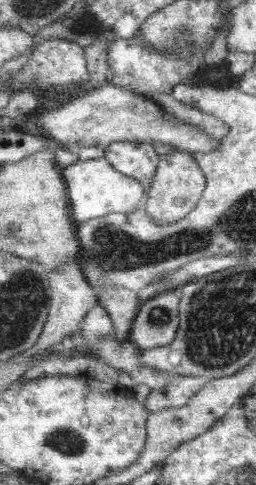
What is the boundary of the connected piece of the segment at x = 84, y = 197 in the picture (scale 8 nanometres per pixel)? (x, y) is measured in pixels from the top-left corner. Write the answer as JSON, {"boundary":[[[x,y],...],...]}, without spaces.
{"boundary":[[[103,156],[98,159],[78,160],[61,170],[67,188],[70,215],[75,224],[100,218],[111,213],[134,213],[145,203],[147,193],[139,180],[119,173]]]}

